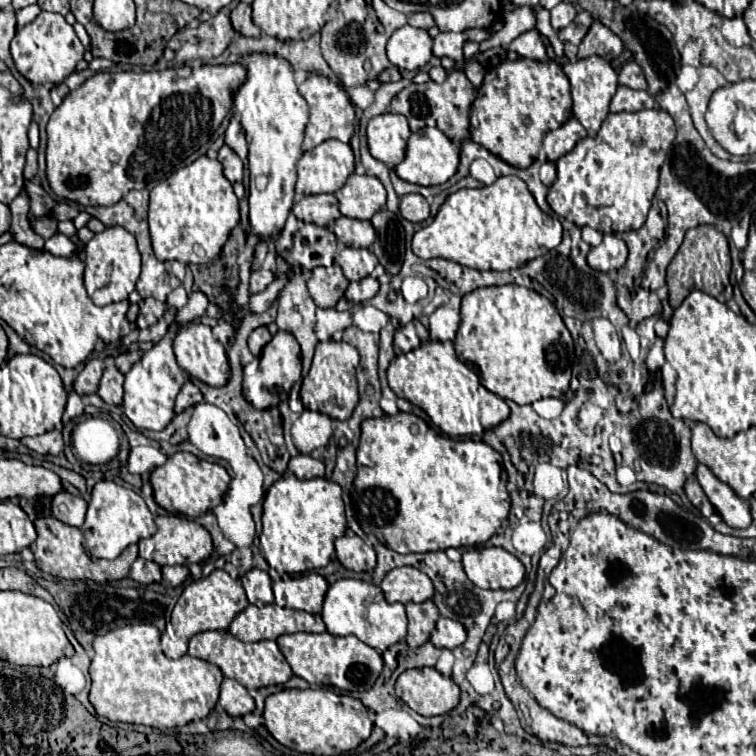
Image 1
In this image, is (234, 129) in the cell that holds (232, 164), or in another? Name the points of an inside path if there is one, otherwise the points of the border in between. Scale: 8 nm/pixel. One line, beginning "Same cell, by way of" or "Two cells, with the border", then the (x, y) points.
Two cells, with the border (225, 144), (231, 147), (231, 149), (233, 149), (233, 151), (235, 151), (235, 153), (237, 153), (237, 155), (243, 161)

